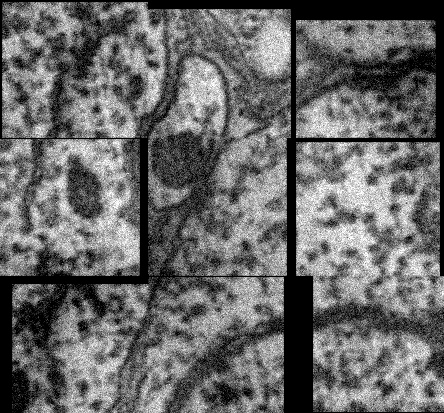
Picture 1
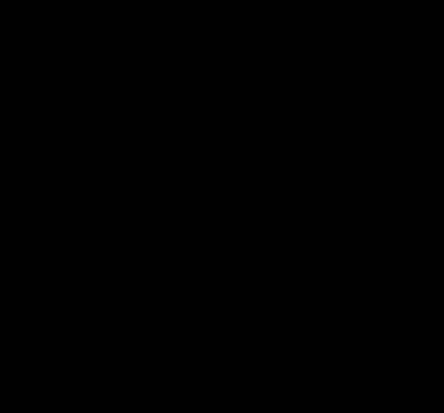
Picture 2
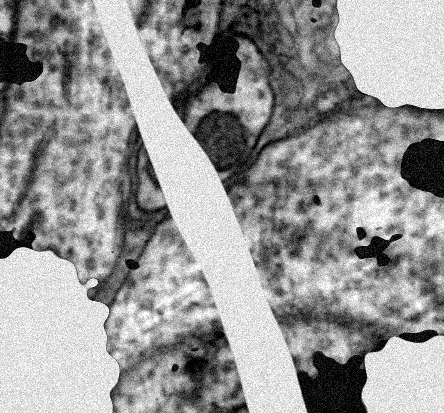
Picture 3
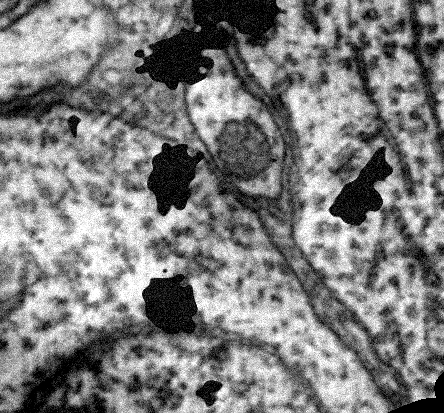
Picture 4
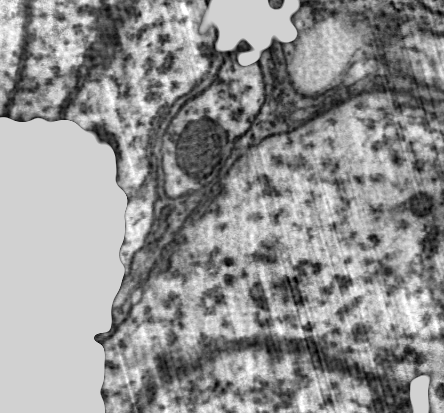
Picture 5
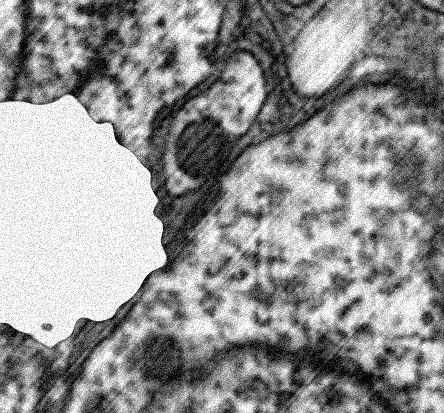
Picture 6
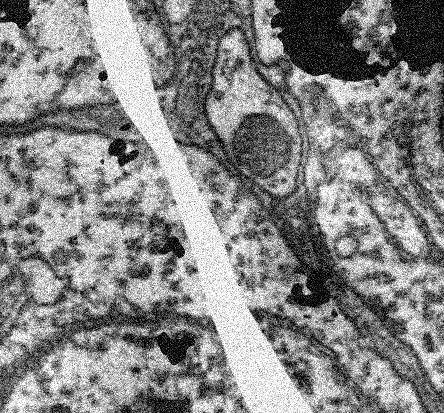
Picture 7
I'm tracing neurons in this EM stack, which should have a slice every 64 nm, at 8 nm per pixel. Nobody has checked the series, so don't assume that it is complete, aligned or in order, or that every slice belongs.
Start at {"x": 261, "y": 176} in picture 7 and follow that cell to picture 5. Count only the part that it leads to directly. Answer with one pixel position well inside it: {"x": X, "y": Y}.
{"x": 197, "y": 145}

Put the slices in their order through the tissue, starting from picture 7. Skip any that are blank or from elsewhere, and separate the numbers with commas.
7, 3, 4, 1, 5, 6

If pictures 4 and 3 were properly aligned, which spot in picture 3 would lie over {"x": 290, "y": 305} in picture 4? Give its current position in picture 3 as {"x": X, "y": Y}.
{"x": 127, "y": 315}

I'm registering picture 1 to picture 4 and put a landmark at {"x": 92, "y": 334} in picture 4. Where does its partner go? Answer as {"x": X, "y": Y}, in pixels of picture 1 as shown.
{"x": 394, "y": 297}

